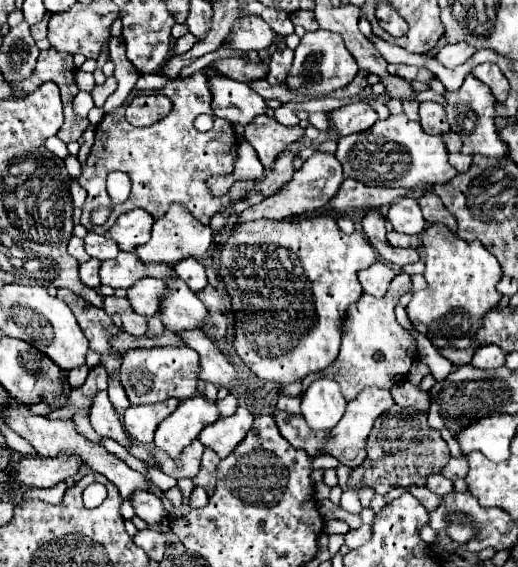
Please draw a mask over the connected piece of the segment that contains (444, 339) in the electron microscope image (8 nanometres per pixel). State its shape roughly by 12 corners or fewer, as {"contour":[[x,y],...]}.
{"contour":[[430,224],[428,286],[408,318],[436,348],[468,348],[502,298],[502,268],[478,240]]}

